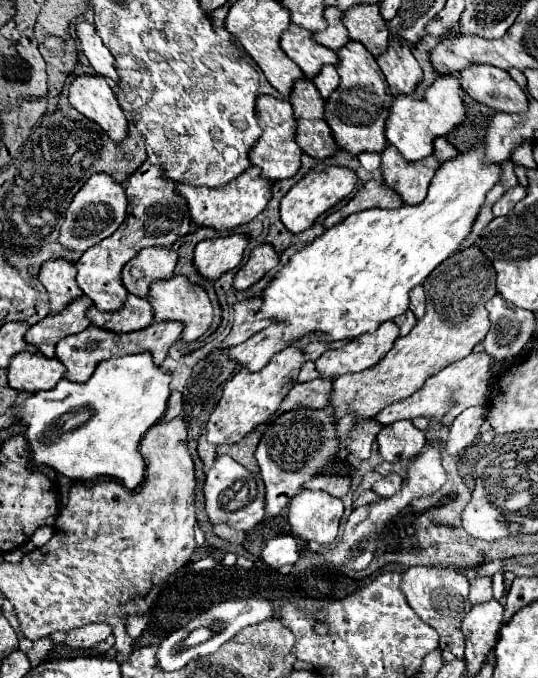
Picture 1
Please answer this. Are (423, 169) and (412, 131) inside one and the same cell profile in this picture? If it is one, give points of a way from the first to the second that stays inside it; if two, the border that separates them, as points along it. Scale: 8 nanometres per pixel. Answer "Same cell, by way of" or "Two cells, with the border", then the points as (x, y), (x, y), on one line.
Two cells, with the border (387, 145), (396, 147), (400, 154), (412, 163), (413, 161), (423, 160), (426, 156), (432, 154), (433, 141), (437, 137), (446, 137)

